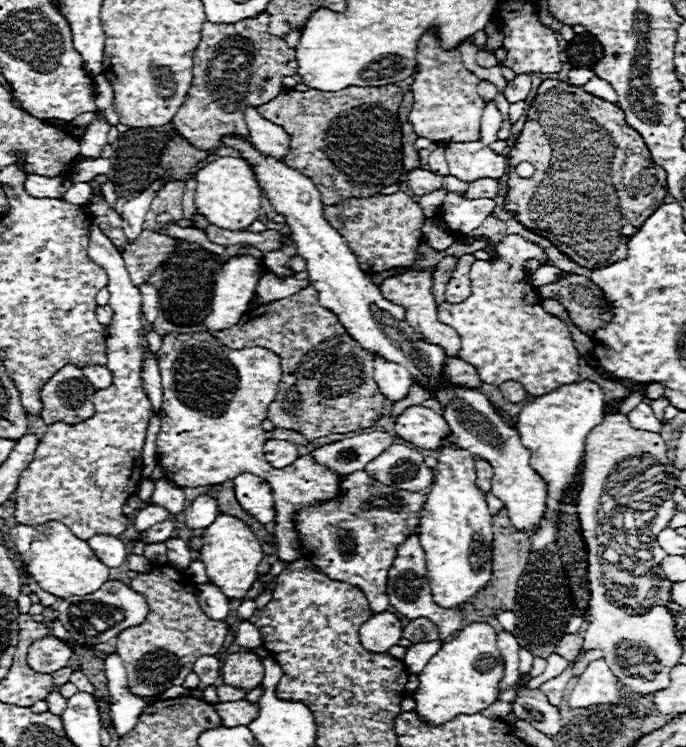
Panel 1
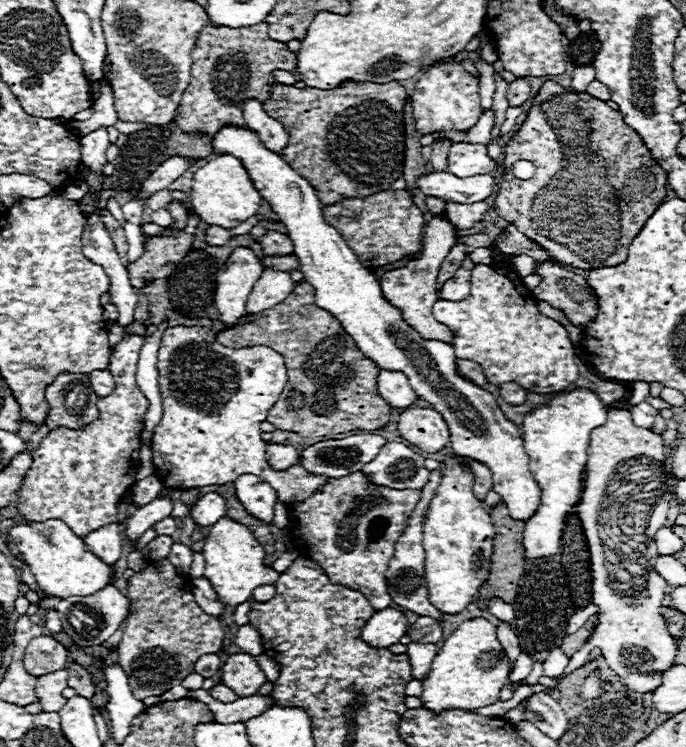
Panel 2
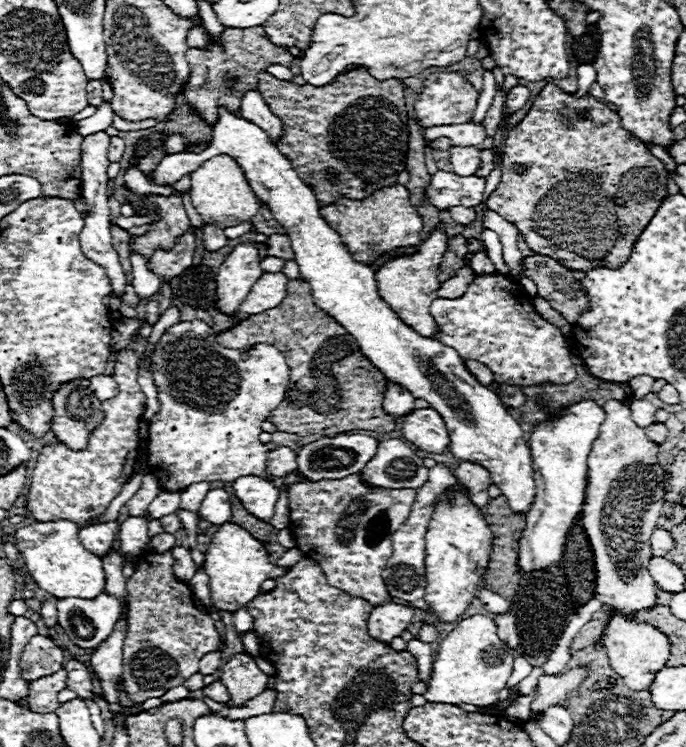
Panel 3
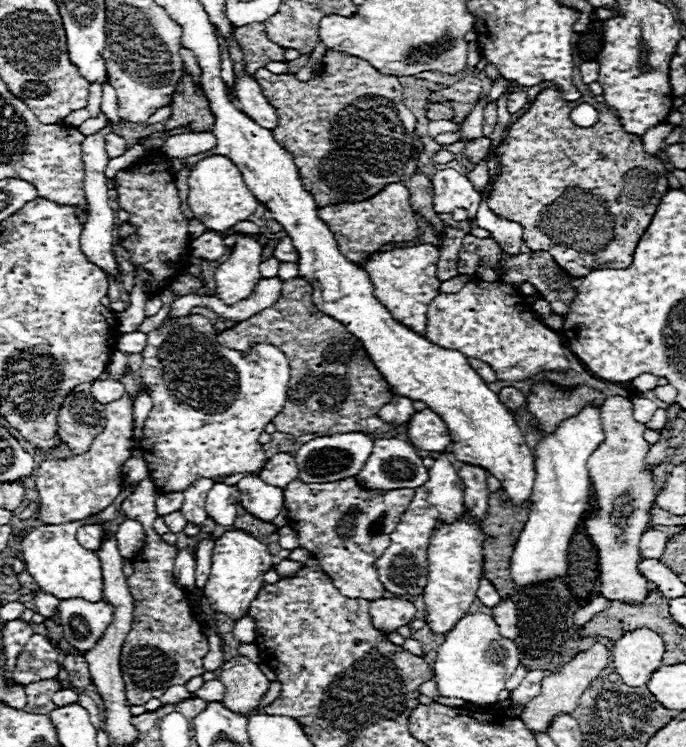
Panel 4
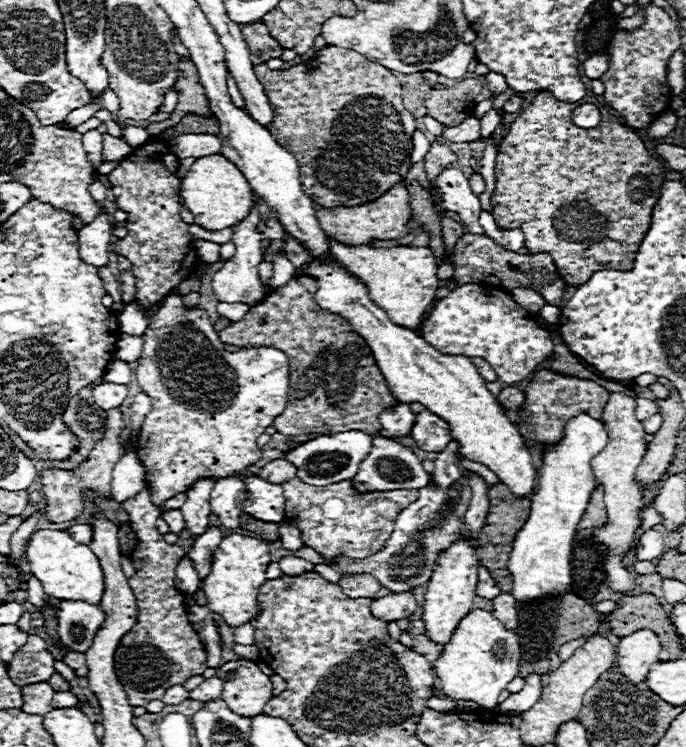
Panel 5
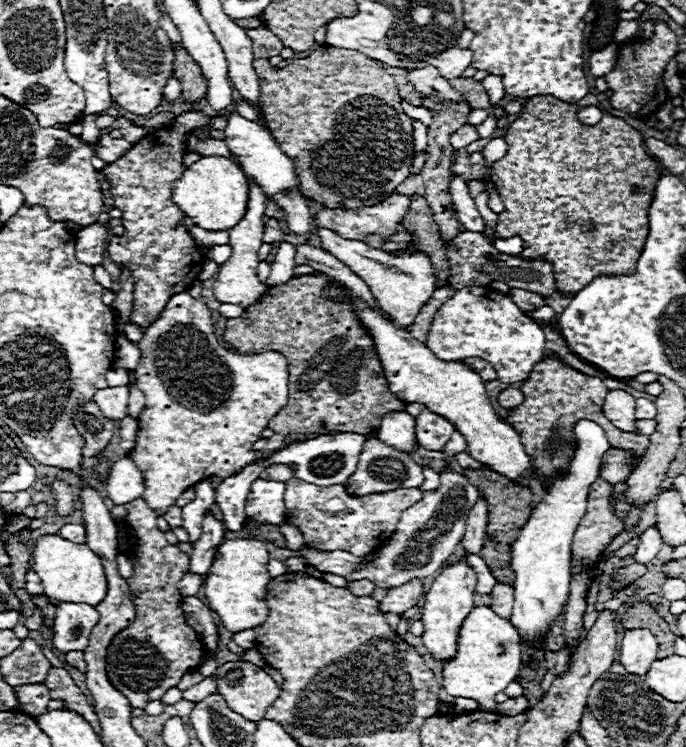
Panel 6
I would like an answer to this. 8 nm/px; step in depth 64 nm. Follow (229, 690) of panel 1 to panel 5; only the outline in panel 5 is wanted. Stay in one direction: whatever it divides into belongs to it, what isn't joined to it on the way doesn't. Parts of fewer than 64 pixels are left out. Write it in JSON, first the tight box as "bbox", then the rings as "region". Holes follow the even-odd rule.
{"bbox":[190,678,222,700],"region":[[[208,678],[204,680],[200,686],[196,686],[194,690],[190,690],[190,696],[192,700],[212,700],[212,698],[220,698],[222,694],[222,680],[220,678]]]}

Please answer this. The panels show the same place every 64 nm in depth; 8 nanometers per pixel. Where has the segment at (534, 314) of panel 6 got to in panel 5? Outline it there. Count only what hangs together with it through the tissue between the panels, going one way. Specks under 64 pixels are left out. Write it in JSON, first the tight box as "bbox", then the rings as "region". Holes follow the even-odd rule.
{"bbox":[538,304,560,324],"region":[[[546,304],[546,306],[538,312],[538,316],[540,316],[542,320],[546,320],[548,324],[556,324],[556,322],[558,322],[558,316],[560,316],[560,310],[558,310],[556,306]]]}

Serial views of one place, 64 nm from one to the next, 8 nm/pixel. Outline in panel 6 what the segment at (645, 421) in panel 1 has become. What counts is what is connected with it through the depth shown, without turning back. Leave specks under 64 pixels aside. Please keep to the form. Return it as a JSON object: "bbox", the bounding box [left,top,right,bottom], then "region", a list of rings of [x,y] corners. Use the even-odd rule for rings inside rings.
{"bbox":[634,398,656,420],"region":[[[638,398],[634,414],[636,414],[638,420],[644,420],[644,418],[652,420],[656,416],[656,404],[652,400],[648,400],[648,398]]]}

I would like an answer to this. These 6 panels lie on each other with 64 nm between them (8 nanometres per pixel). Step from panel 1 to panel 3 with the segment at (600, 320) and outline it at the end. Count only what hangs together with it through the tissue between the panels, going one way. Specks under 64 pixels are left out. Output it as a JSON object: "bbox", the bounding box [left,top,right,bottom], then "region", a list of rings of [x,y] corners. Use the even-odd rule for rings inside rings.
{"bbox":[512,254,588,324],"region":[[[544,254],[526,256],[522,260],[522,274],[512,276],[514,280],[532,278],[538,286],[538,296],[548,300],[556,312],[560,312],[570,324],[574,324],[582,310],[588,310],[588,298],[572,270],[564,268],[556,260]]]}

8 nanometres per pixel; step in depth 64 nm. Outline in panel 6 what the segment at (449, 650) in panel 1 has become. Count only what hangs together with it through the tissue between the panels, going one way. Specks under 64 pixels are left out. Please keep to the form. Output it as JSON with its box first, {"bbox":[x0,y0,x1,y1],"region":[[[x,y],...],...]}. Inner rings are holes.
{"bbox":[442,606,520,710],"region":[[[476,606],[460,628],[456,658],[442,668],[442,686],[450,696],[472,698],[480,702],[482,710],[494,710],[494,696],[518,676],[520,662],[520,640],[510,620],[498,616],[490,606]]]}

